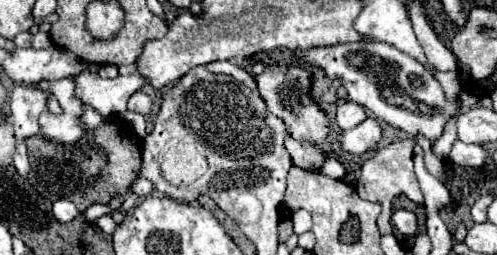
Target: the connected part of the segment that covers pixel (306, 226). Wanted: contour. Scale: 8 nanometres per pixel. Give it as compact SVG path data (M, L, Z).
M297 210L291 214L291 220L293 220L293 228L295 228L295 234L303 234L307 230L311 230L311 214L307 210Z

